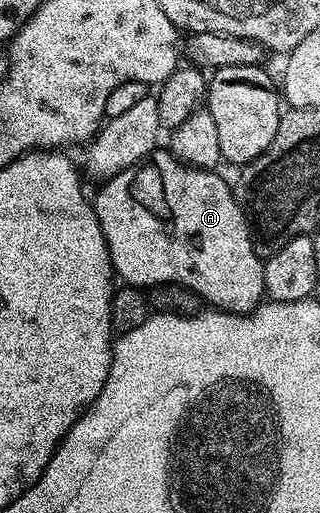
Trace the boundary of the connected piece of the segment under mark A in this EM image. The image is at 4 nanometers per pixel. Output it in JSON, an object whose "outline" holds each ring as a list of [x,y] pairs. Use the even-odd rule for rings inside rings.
{"outline":[[[158,150],[156,154],[152,156],[151,161],[145,161],[140,164],[140,174],[137,175],[137,183],[135,183],[133,190],[125,195],[125,199],[119,201],[119,205],[117,205],[119,211],[117,211],[117,213],[98,213],[98,215],[121,215],[121,217],[99,217],[99,225],[103,229],[103,237],[107,241],[109,260],[113,263],[116,278],[120,280],[122,284],[138,289],[148,289],[163,283],[177,283],[180,287],[189,287],[193,291],[196,291],[198,296],[200,296],[210,308],[219,311],[228,311],[231,315],[247,315],[250,311],[255,311],[261,306],[263,300],[266,298],[265,264],[257,256],[255,249],[251,245],[249,223],[246,221],[245,215],[241,211],[240,205],[237,203],[234,188],[230,186],[230,184],[228,187],[228,185],[216,175],[217,173],[218,172],[213,169],[188,166],[182,163],[180,159],[174,159],[168,150]]]}

